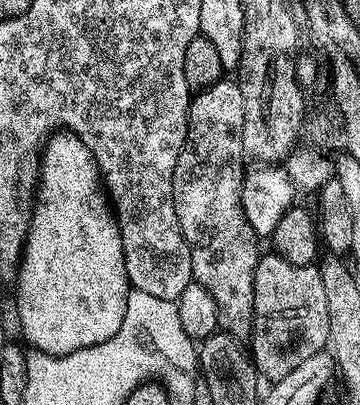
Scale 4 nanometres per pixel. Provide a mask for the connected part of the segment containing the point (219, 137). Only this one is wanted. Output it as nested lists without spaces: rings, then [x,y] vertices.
[[[222,78],[214,86],[203,88],[202,91],[195,93],[188,101],[188,133],[186,142],[178,154],[178,162],[174,166],[174,178],[172,179],[172,197],[174,198],[174,210],[178,214],[178,226],[182,226],[182,234],[190,246],[190,258],[192,259],[192,279],[195,283],[206,286],[210,290],[210,296],[218,306],[220,314],[220,328],[223,331],[237,338],[248,338],[252,334],[252,319],[254,318],[254,270],[258,266],[262,249],[259,248],[256,231],[246,222],[244,211],[240,206],[240,190],[244,181],[246,171],[246,153],[242,142],[242,122],[244,121],[244,103],[242,102],[242,90],[239,83],[232,78]]]

